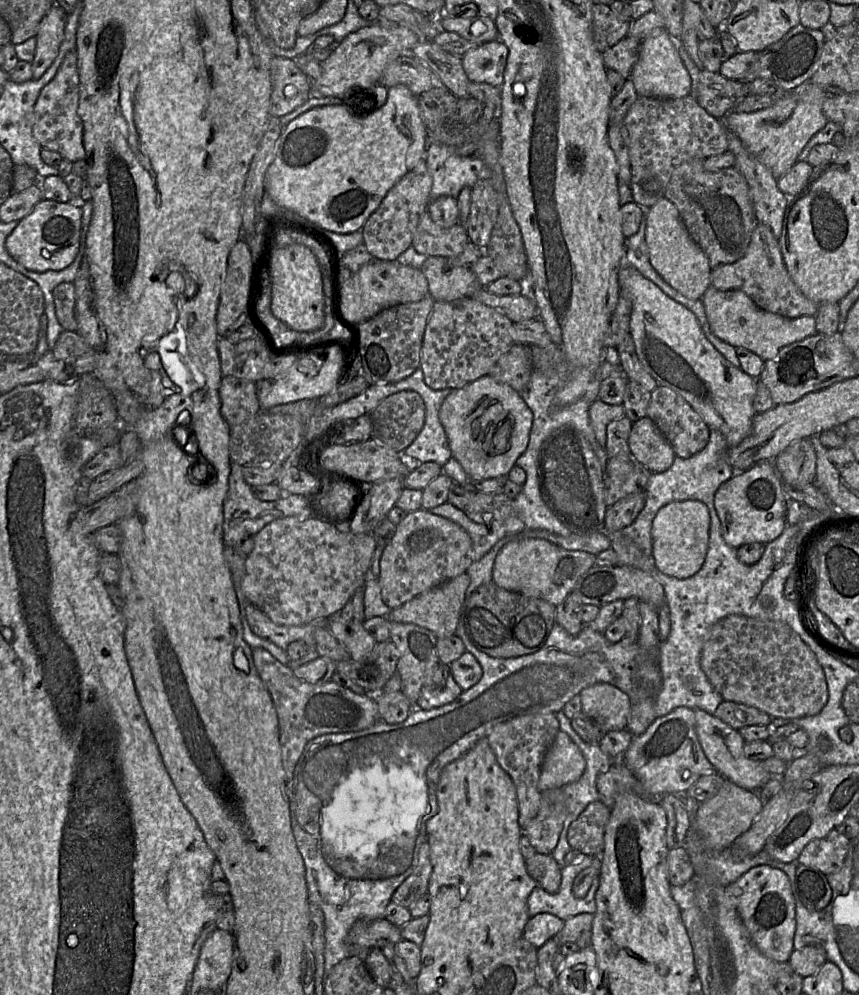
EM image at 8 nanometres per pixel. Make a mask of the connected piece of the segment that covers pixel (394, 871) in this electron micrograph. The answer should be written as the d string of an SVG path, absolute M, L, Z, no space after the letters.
M555 623L546 643L535 653L519 657L495 658L482 650L478 651L473 649L471 654L480 663L483 669L483 675L477 684L469 690L463 691L451 704L428 711L414 708L404 722L396 725L389 725L384 721L377 721L373 726L361 731L331 733L316 737L306 744L302 755L296 764L294 777L292 780L288 781L288 787L291 791L290 812L295 812L295 821L298 821L303 828L303 830L293 828L293 834L297 848L304 861L309 903L314 902L317 904L324 914L325 978L333 967L343 959L357 956L364 961L370 948L355 948L355 946L351 945L347 939L349 930L359 920L378 920L385 918L386 908L390 901L392 901L393 893L415 869L418 862L420 847L427 841L426 826L429 820L438 812L436 790L444 767L464 755L479 740L486 738L497 724L508 721L514 717L529 714L555 714L561 711L563 706L575 695L578 695L583 689L592 685L598 683L611 684L626 693L632 701L636 657L639 654L639 646L637 640L627 639L626 637L616 643L612 643L605 638L603 633L594 630L589 625L585 625L579 634L571 635L561 625Z

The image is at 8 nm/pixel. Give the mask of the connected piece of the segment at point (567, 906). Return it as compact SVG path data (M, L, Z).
M586 856L579 863L564 867L561 870L561 885L554 894L548 893L540 886L536 887L527 900L530 918L540 913L550 913L567 921L581 913L595 914L595 895L600 884L599 877L594 878L584 898L576 898L573 895L575 878L581 871L592 865L593 859L594 856Z

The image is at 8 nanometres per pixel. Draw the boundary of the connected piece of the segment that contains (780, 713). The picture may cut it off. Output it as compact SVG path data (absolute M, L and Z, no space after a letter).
M742 615L722 618L703 645L700 665L725 701L754 707L772 719L814 716L828 700L825 675L814 653L782 622Z

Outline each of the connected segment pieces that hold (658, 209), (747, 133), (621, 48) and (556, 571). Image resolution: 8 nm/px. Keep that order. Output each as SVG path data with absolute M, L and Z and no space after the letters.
M663 197L645 211L647 216L645 235L651 265L673 289L689 299L700 300L711 286L713 269L708 257L692 239L677 207L670 200Z
M807 80L783 95L774 105L749 113L730 111L723 119L747 150L765 165L776 179L785 175L798 161L809 140L829 122L822 111L828 93Z
M626 36L602 52L606 68L617 71L624 79L629 79L639 58L641 43L642 40L638 38Z
M515 539L503 546L495 559L493 581L504 589L543 599L555 606L572 593L579 578L596 564L596 555L566 550L544 539Z

